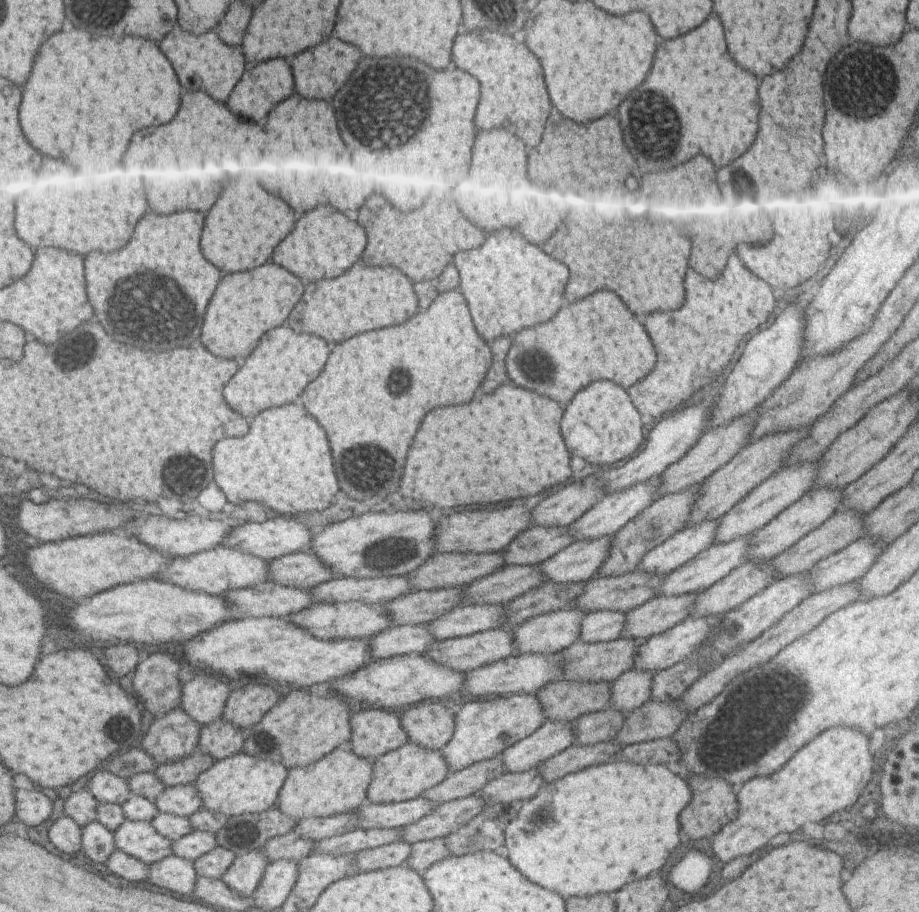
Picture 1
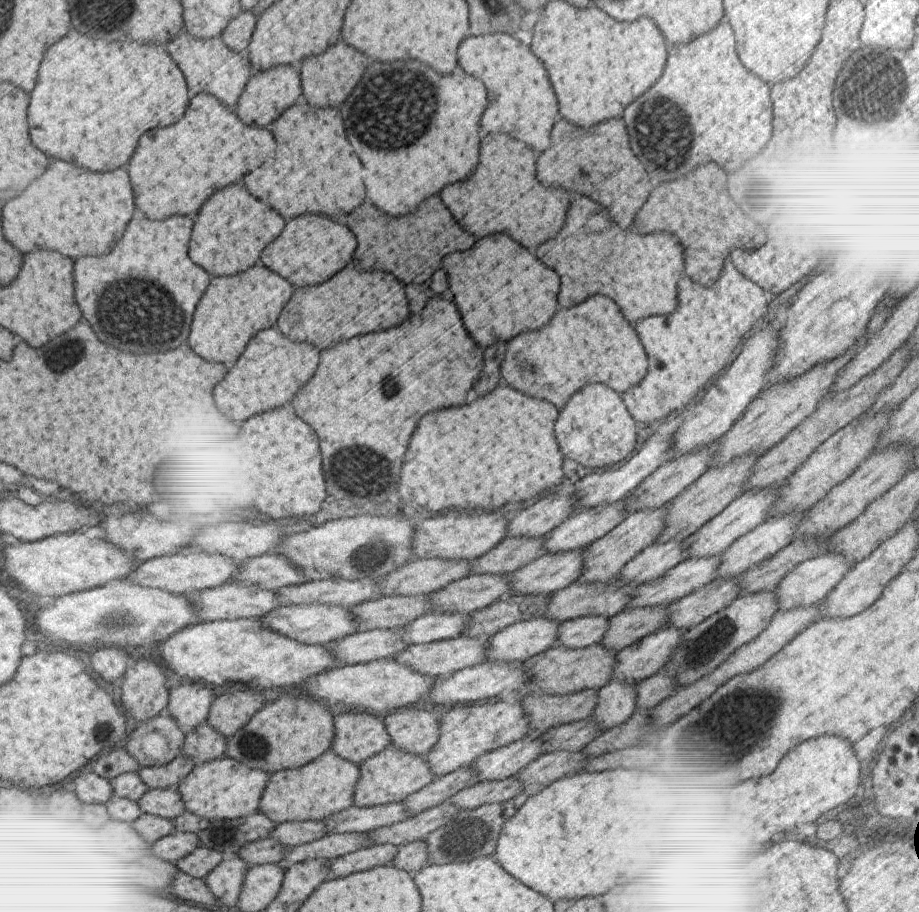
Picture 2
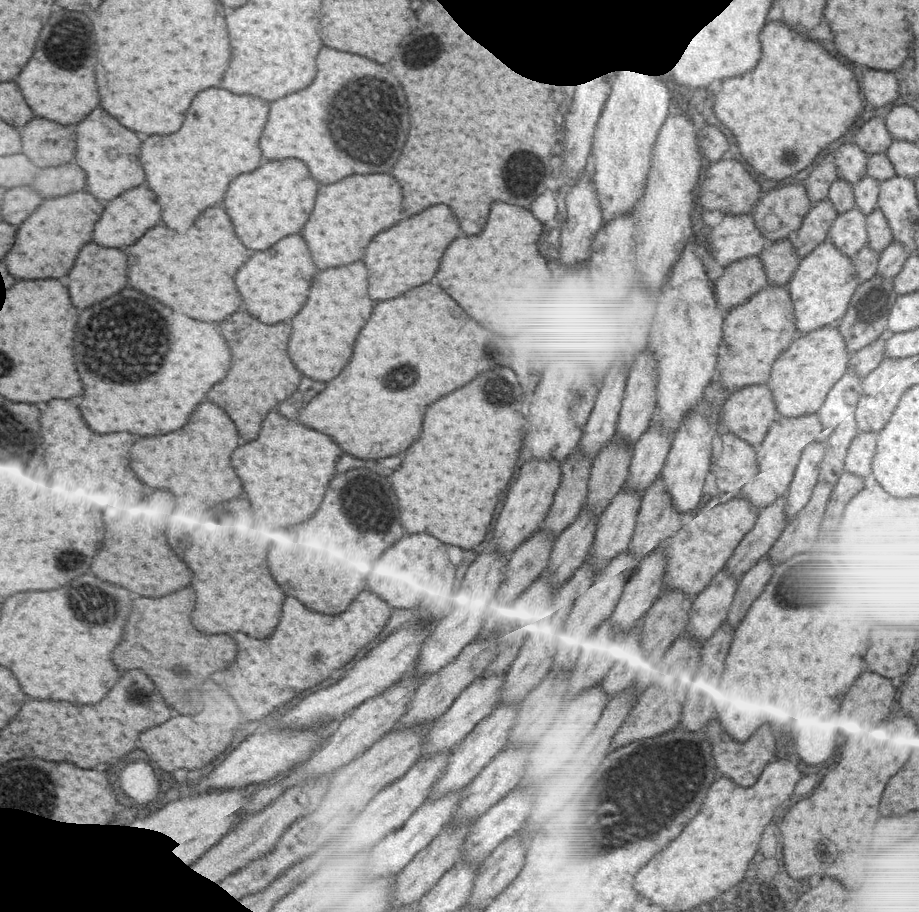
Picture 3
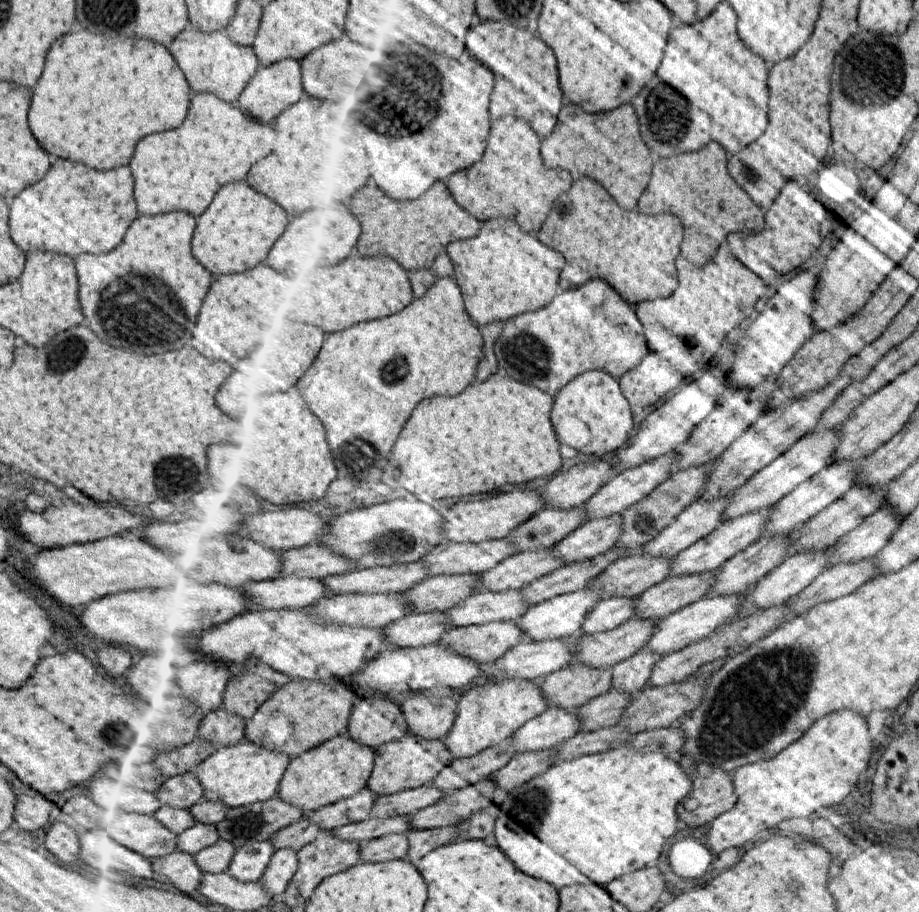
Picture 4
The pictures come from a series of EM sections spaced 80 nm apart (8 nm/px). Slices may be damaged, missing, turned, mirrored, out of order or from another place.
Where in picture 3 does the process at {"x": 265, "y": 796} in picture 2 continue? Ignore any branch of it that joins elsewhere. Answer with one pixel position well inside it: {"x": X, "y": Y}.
{"x": 802, "y": 377}

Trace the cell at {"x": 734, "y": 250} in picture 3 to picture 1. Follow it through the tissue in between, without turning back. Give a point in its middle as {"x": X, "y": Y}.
{"x": 203, "y": 698}

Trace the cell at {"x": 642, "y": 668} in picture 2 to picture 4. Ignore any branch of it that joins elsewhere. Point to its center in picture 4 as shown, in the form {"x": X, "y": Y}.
{"x": 697, "y": 622}

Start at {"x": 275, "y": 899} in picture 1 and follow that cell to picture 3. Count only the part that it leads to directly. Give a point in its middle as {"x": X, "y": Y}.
{"x": 909, "y": 343}

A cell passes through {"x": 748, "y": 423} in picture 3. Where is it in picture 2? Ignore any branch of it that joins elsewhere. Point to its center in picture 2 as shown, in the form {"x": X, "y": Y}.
{"x": 356, "y": 737}

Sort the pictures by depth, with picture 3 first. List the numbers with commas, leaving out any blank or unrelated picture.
3, 4, 1, 2

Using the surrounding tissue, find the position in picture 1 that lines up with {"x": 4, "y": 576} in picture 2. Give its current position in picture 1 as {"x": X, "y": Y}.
{"x": 13, "y": 576}

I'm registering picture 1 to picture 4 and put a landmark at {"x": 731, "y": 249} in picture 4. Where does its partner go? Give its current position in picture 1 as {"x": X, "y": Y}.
{"x": 738, "y": 255}

